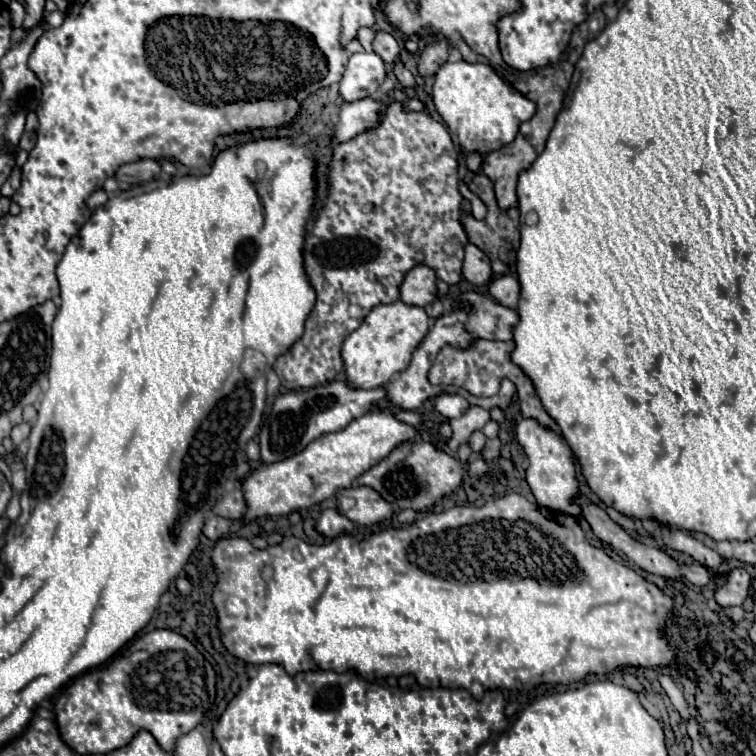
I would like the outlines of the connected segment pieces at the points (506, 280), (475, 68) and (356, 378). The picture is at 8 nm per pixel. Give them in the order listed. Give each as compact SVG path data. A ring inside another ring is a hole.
M502 275L492 279L488 284L488 292L501 305L516 309L520 285L514 275Z
M466 61L444 63L440 67L432 87L432 101L450 133L458 137L458 145L464 153L480 155L488 155L504 145L510 145L520 125L536 111L536 105L514 87L506 85L490 65Z
M402 301L390 305L376 305L364 319L364 327L350 333L342 345L342 359L352 387L374 389L386 385L392 375L404 371L412 359L414 349L428 333L428 315L422 307L406 305Z

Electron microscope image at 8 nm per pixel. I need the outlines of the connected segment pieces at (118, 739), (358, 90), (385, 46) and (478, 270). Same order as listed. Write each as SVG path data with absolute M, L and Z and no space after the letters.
M156 629L132 641L112 661L70 681L54 703L54 715L62 741L78 755L124 747L140 729L150 731L158 745L172 753L176 739L202 721L214 697L212 665L186 637L170 629Z
M354 53L340 81L340 95L346 103L358 101L368 95L366 91L376 91L384 79L384 61L376 53Z
M376 31L374 35L374 41L372 41L372 47L374 51L386 61L386 63L394 63L394 59L400 55L400 45L398 41L386 33L386 31Z
M472 243L466 245L464 265L462 265L464 277L474 285L486 285L492 279L492 267L490 259Z

